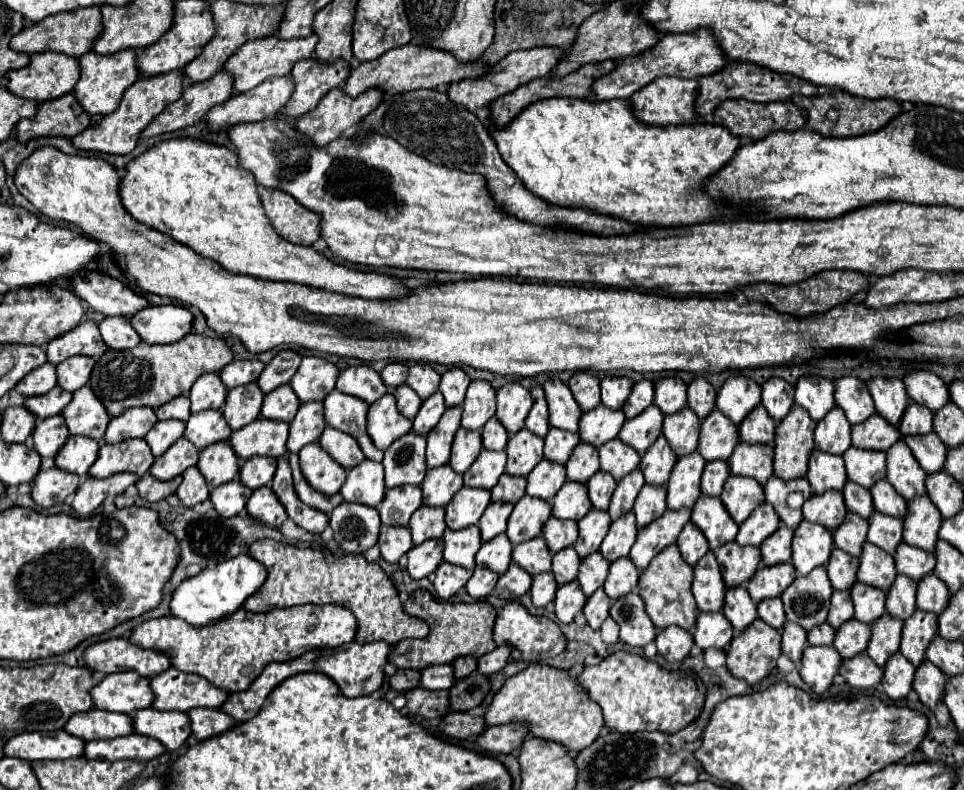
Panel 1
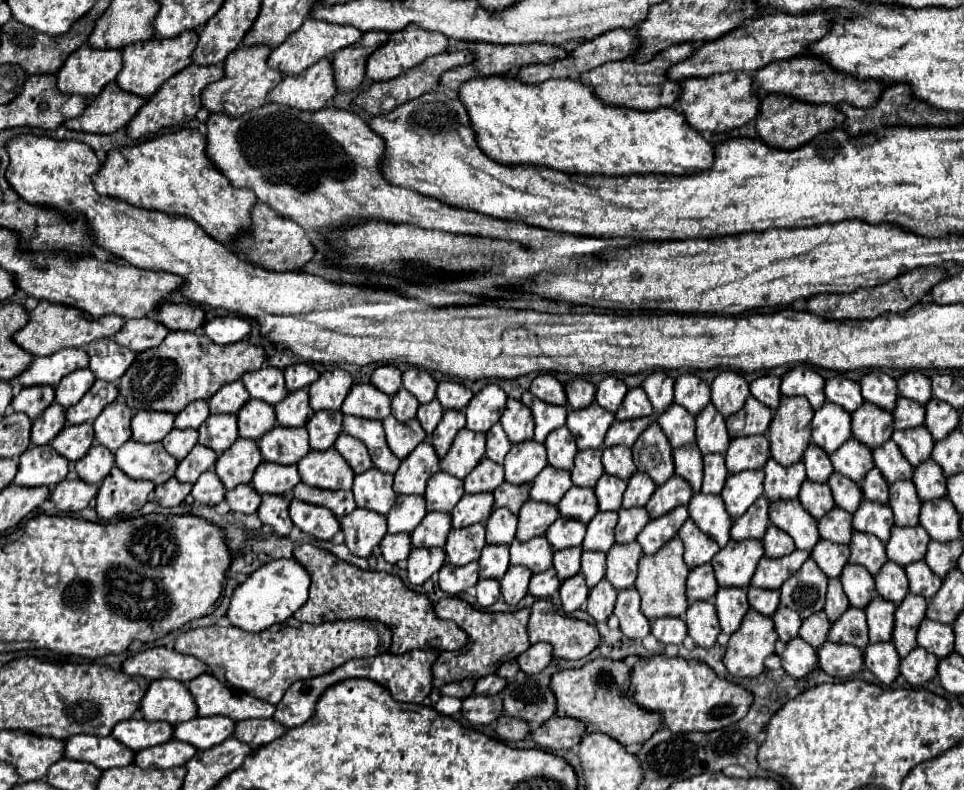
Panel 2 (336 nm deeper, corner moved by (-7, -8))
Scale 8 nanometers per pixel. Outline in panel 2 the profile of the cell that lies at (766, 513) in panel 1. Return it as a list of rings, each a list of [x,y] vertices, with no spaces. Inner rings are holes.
[[[759,497],[741,517],[733,521],[731,537],[735,541],[743,539],[763,539],[765,527],[769,525],[769,501],[765,497]]]

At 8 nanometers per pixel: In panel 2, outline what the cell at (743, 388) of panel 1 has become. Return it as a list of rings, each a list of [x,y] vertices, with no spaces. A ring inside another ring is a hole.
[[[721,371],[711,383],[711,403],[723,417],[739,411],[749,397],[749,383],[735,371]]]

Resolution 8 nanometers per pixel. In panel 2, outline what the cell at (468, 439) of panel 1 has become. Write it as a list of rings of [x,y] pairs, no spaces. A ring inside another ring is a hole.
[[[461,429],[457,433],[457,439],[453,441],[453,447],[449,449],[449,455],[441,461],[441,471],[465,479],[477,463],[485,455],[485,433],[475,433],[469,429]]]

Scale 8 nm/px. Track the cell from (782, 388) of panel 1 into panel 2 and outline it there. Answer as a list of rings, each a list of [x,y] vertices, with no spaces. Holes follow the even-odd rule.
[[[761,375],[749,383],[749,389],[755,399],[759,399],[763,405],[767,405],[769,409],[775,411],[779,407],[779,399],[781,399],[779,385],[781,385],[781,379],[777,375]]]

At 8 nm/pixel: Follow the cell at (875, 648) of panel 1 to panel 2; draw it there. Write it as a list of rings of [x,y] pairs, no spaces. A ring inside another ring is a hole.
[[[875,595],[871,603],[865,607],[865,613],[867,613],[867,625],[869,625],[869,641],[871,643],[891,641],[895,605]]]

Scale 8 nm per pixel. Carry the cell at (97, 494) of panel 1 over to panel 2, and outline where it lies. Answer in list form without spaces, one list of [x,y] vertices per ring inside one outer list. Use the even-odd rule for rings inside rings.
[[[119,467],[105,477],[97,493],[97,515],[103,521],[111,521],[119,515],[131,515],[139,511],[153,493],[155,485],[147,479],[129,479]]]

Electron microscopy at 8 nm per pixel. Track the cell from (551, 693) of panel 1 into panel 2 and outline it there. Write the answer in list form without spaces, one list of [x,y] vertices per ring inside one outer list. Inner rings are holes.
[[[593,659],[579,669],[557,671],[551,681],[551,689],[557,697],[557,715],[573,717],[587,723],[587,733],[607,733],[621,745],[633,745],[647,741],[655,731],[659,731],[661,715],[641,709],[629,699],[629,677],[631,667],[623,661],[613,659]]]

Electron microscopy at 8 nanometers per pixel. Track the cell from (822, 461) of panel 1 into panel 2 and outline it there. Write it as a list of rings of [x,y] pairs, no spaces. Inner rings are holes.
[[[809,443],[807,451],[803,455],[803,463],[807,467],[807,479],[815,481],[815,483],[825,483],[829,479],[829,475],[833,473],[829,455],[815,443]]]

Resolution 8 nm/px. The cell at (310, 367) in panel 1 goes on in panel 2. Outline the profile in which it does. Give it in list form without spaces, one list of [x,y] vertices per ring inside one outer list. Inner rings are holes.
[[[333,369],[323,373],[317,379],[317,383],[311,383],[309,387],[310,406],[313,407],[313,411],[321,411],[321,409],[339,411],[351,385],[353,379],[343,369]]]

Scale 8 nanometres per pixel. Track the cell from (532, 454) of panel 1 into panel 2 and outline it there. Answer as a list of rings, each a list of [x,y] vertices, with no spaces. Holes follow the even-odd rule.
[[[523,441],[511,445],[511,451],[505,457],[505,481],[513,485],[531,483],[545,465],[547,465],[547,455],[541,443]]]

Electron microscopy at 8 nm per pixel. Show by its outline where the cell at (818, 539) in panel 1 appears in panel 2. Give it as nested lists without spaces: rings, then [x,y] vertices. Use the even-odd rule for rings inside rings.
[[[779,499],[777,503],[769,505],[771,523],[791,535],[797,549],[811,551],[819,541],[817,521],[801,507],[801,503],[797,499]]]

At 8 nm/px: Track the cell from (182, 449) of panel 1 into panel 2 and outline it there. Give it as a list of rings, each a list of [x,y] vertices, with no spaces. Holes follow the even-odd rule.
[[[197,445],[197,447],[193,447],[193,451],[177,465],[175,477],[177,477],[179,481],[195,483],[203,471],[207,471],[207,469],[213,467],[215,461],[217,461],[217,453],[215,453],[215,451],[209,451],[209,447],[205,447],[205,445]]]

